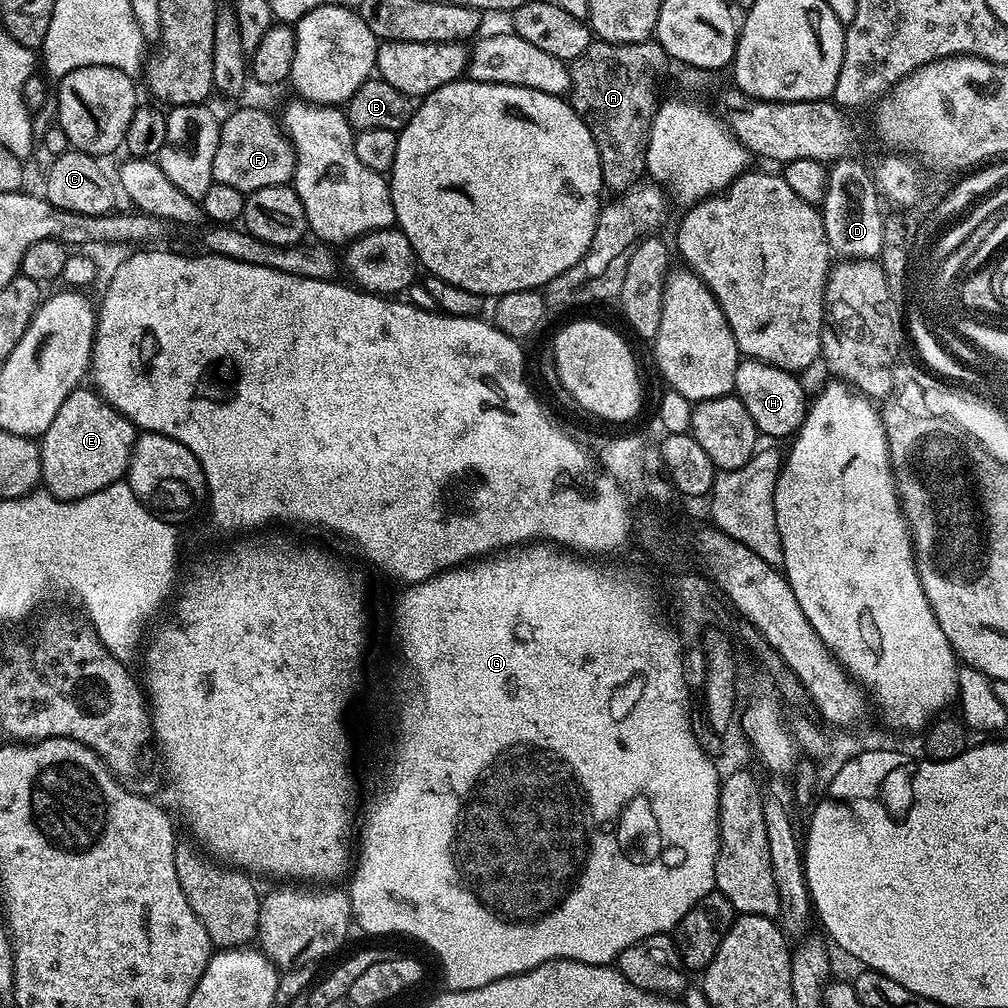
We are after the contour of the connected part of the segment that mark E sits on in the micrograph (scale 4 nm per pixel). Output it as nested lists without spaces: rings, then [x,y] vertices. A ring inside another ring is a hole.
[[[91,387],[75,388],[58,406],[54,422],[39,437],[40,478],[56,500],[81,500],[111,484],[121,483],[128,471],[138,429]]]

